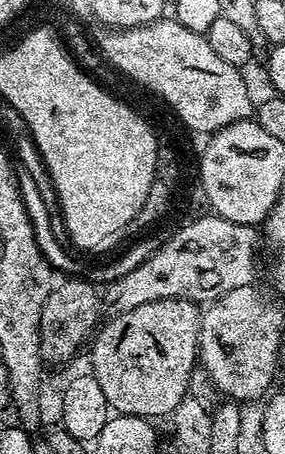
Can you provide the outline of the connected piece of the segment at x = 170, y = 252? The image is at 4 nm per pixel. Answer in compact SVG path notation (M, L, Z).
M210 214L207 216L199 216L189 220L190 224L185 224L173 237L165 238L162 244L157 250L155 250L141 265L135 266L130 273L124 274L124 276L119 277L119 279L112 281L108 285L107 290L104 289L103 292L103 308L110 317L118 316L124 312L130 312L135 310L135 306L143 306L147 302L155 302L156 300L190 300L195 305L198 306L208 306L213 303L214 300L218 300L223 294L227 294L231 290L239 290L240 288L250 287L254 283L253 280L257 276L257 240L259 244L259 232L254 225L251 224L236 224L230 220L225 220L223 217Z

